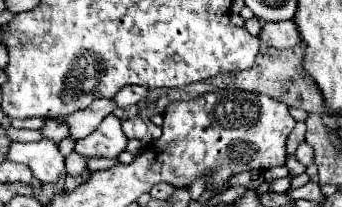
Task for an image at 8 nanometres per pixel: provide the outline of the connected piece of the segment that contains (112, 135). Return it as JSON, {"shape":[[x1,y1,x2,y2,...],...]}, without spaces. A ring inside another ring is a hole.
{"shape":[[106,115,104,121,84,139,76,143,76,153,82,157,118,157,126,149,128,137,122,131,122,121,116,115]]}

